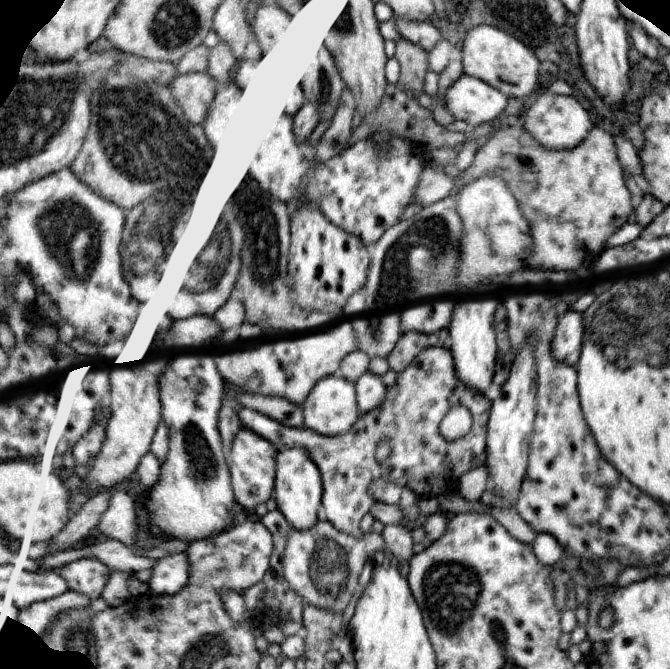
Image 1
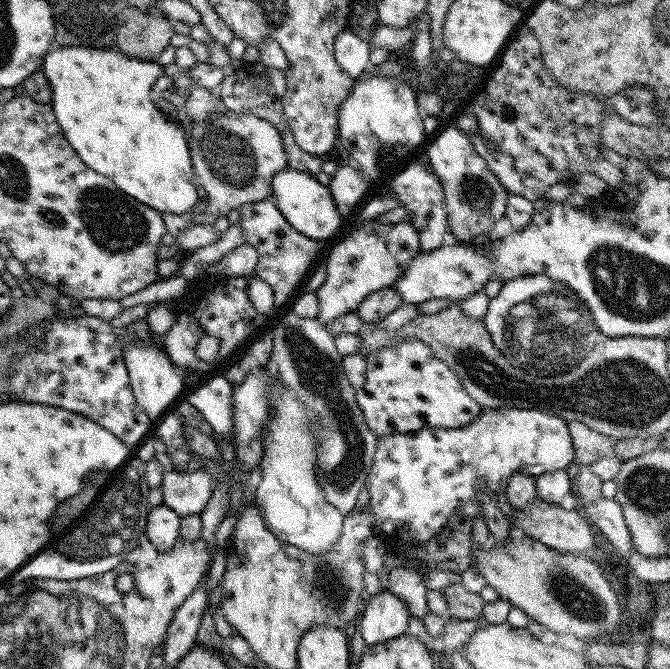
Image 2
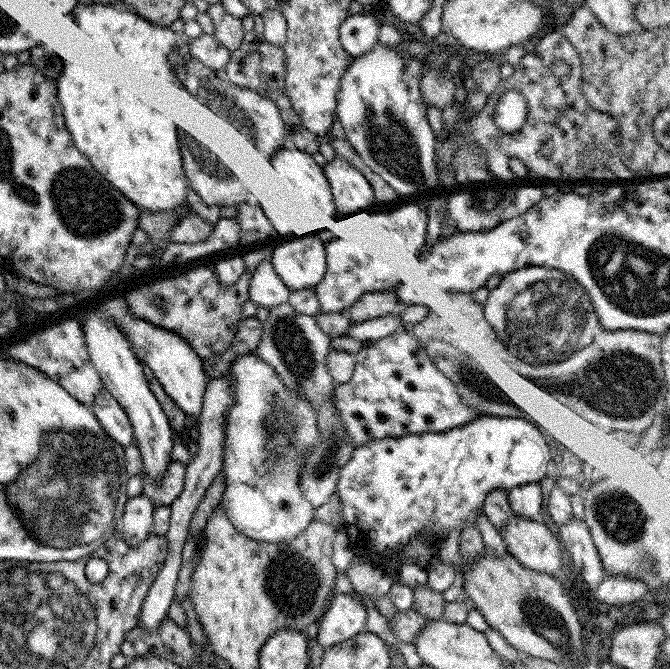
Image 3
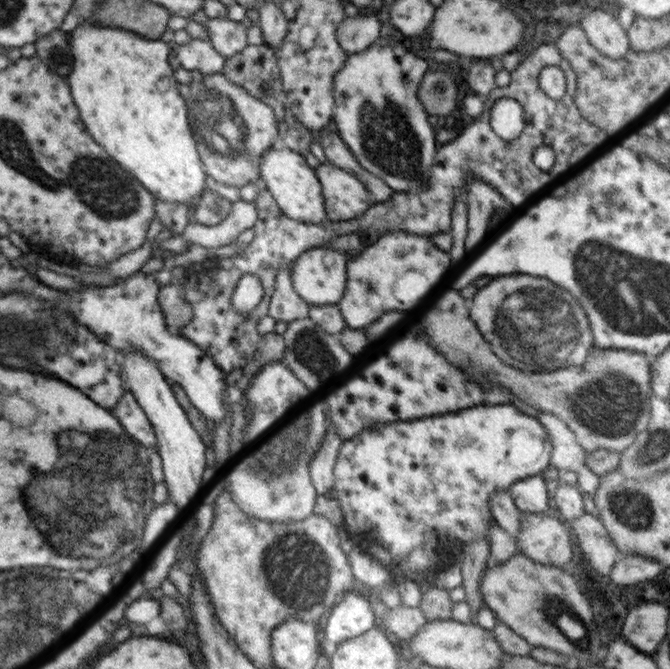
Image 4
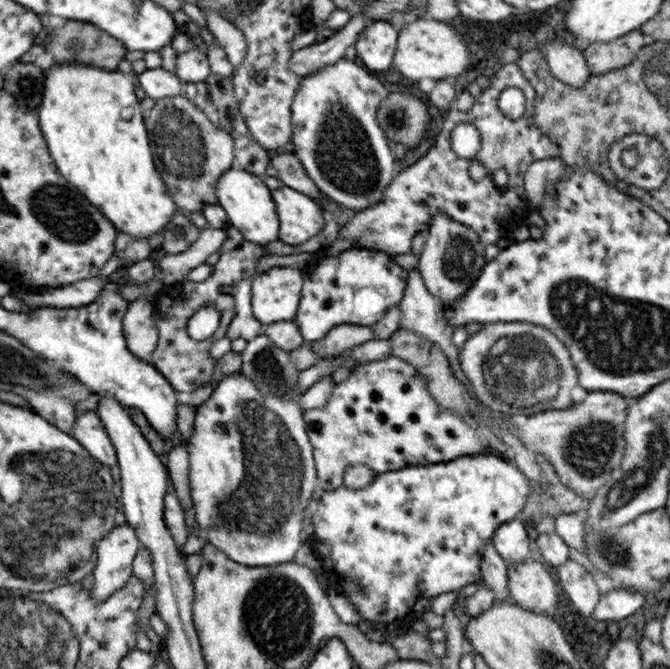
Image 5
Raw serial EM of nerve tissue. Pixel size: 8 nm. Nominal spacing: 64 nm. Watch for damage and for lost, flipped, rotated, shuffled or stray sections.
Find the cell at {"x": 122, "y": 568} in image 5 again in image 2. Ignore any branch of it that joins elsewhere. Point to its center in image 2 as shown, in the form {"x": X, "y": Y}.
{"x": 164, "y": 527}

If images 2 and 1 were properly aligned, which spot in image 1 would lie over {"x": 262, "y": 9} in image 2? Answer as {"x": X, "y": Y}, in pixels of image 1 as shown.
{"x": 218, "y": 661}

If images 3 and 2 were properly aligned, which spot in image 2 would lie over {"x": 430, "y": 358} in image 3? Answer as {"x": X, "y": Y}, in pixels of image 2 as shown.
{"x": 440, "y": 353}

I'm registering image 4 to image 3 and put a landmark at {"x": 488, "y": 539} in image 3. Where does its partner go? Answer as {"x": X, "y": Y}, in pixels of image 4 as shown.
{"x": 491, "y": 532}

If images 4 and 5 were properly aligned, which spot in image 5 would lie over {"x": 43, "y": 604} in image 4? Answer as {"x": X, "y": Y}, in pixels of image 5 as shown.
{"x": 1, "y": 624}

